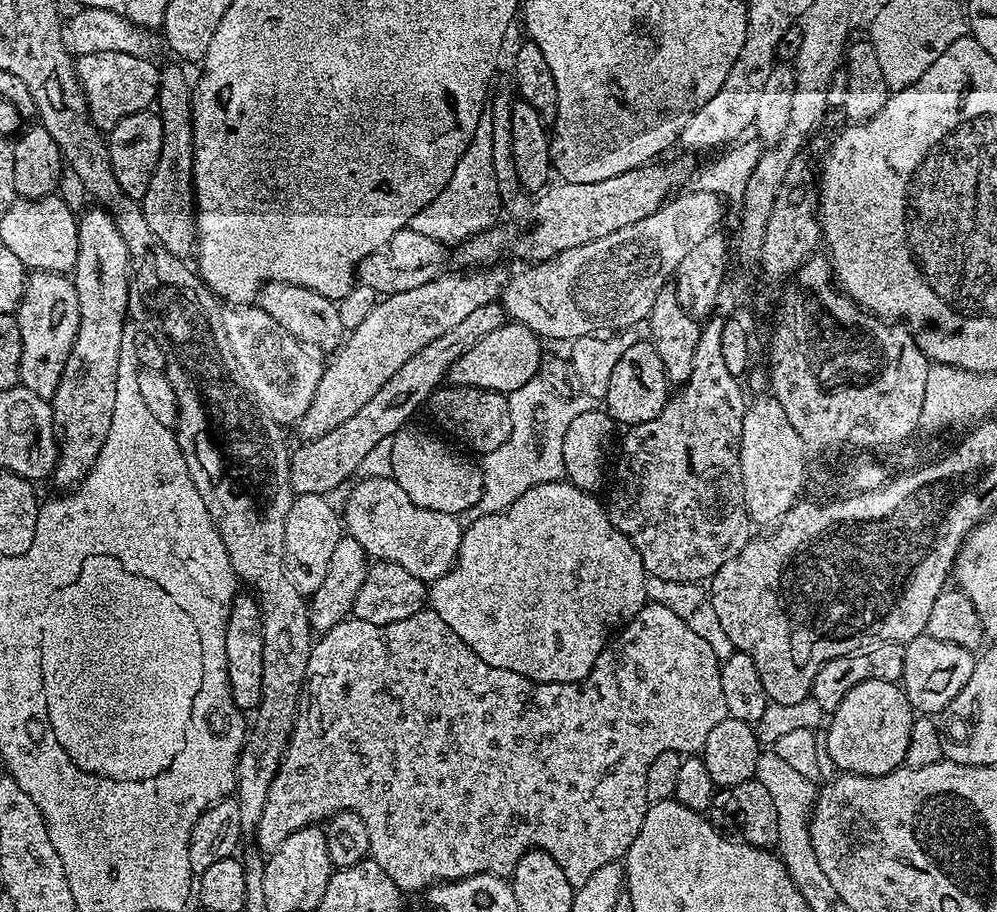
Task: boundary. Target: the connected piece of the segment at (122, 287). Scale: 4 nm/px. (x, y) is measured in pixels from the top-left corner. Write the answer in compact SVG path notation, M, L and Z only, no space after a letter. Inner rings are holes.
M92 206L85 216L81 215L78 220L78 262L72 267L72 284L78 290L78 334L74 338L74 346L66 358L66 366L62 370L62 378L58 382L58 390L54 390L51 398L52 417L56 423L56 431L59 436L58 455L56 458L56 468L52 471L51 479L57 480L61 484L61 489L68 490L80 483L87 476L89 470L94 466L98 454L102 450L102 442L106 442L106 434L110 434L110 421L114 418L114 390L116 389L116 379L118 378L118 368L122 365L122 355L120 350L124 346L124 320L129 319L128 314L128 281L130 279L130 269L128 266L128 251L126 242L122 242L122 234L118 234L118 226L112 221L112 215L104 211L99 206Z

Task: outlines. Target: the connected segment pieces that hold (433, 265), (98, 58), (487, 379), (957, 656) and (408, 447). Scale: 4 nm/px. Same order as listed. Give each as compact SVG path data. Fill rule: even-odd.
M409 226L398 230L398 234L394 234L386 246L374 250L374 254L364 258L356 267L356 279L361 289L369 288L370 291L377 292L377 297L380 298L402 294L406 290L414 290L414 286L426 286L426 282L445 275L444 252L445 245L426 238L424 234L418 234Z
M86 54L75 57L76 76L88 103L88 119L107 134L130 114L151 109L160 89L161 69L146 58L134 58L134 54Z
M506 322L494 334L486 334L478 346L470 346L466 354L454 365L450 373L451 379L460 386L469 388L485 388L505 394L518 390L518 386L526 386L526 382L537 379L542 355L541 337L531 332L526 326L515 322Z
M927 634L914 638L904 645L904 657L906 666L902 687L913 709L920 714L939 714L944 711L946 706L950 706L950 702L954 702L954 698L958 698L962 686L966 686L966 682L970 682L970 674L974 674L974 666L977 662L973 649L954 646L952 642L938 642L938 638L930 638Z
M405 426L392 437L391 451L392 479L406 490L410 502L416 508L438 510L442 514L459 517L462 510L474 506L484 493L484 479L479 463L467 455L459 456L455 447L447 448L441 437L427 436L413 426ZM472 459L472 460L467 460Z

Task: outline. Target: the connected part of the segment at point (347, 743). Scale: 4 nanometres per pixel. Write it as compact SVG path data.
M651 602L645 603L642 611L630 623L625 624L615 633L614 639L603 648L600 656L594 662L592 673L578 684L537 684L535 680L528 680L522 674L514 674L514 670L502 670L498 666L490 666L486 662L482 662L482 658L478 658L478 654L474 654L474 650L470 650L470 646L466 646L466 642L462 642L462 638L458 638L458 634L454 634L454 630L450 630L450 626L446 626L446 622L442 622L442 618L438 618L438 614L431 610L419 612L410 618L402 618L402 622L390 622L386 626L374 626L374 622L362 622L355 618L343 620L338 622L338 626L319 633L318 639L312 645L312 653L306 662L304 688L300 691L302 703L296 711L294 730L284 751L284 756L280 759L278 774L274 774L274 782L270 782L270 798L266 802L265 809L262 810L262 818L259 820L254 833L257 844L255 844L255 847L261 853L271 854L274 850L278 850L278 846L282 846L282 842L286 842L286 838L290 838L290 834L294 834L294 830L319 825L321 822L327 821L328 817L333 816L336 812L353 812L358 814L358 818L362 818L362 822L366 822L366 830L370 834L370 850L368 851L370 859L378 862L378 866L382 866L382 870L386 870L386 874L390 874L392 881L405 894L420 891L420 893L423 893L436 884L449 884L451 880L465 880L478 874L511 877L512 871L516 869L516 863L523 858L525 852L533 850L550 854L550 858L554 858L554 862L558 862L558 866L562 866L562 874L566 874L569 882L573 886L579 886L586 882L588 878L593 877L594 871L601 869L606 863L623 861L628 854L628 848L634 842L634 838L638 838L638 830L642 830L644 819L648 813L646 770L650 770L650 762L654 762L654 758L658 754L666 754L667 752L699 753L704 747L706 738L710 738L710 730L714 730L714 726L718 726L718 722L729 719L726 710L726 698L722 695L721 663L720 659L714 654L714 650L710 650L708 643L699 634L694 634L694 630L690 630L685 617L674 614L674 610L666 610L666 606L658 606Z

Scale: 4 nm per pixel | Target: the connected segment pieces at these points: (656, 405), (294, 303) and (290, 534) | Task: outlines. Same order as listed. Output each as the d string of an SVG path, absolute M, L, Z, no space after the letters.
M640 338L618 359L618 364L610 376L609 392L605 394L603 403L608 415L617 425L631 426L658 418L669 395L670 383L657 350L647 339Z
M270 280L260 288L258 306L266 310L266 314L270 314L274 322L278 322L278 326L285 328L292 337L317 353L335 353L345 339L346 327L344 328L344 320L340 317L341 305L318 294L318 290L306 290L306 286Z
M306 494L305 496L296 496L290 506L290 514L286 514L286 534L284 535L284 565L288 571L288 580L305 596L311 597L312 593L326 582L326 566L330 566L330 557L334 551L334 545L340 540L342 535L342 516L331 504L327 495Z

